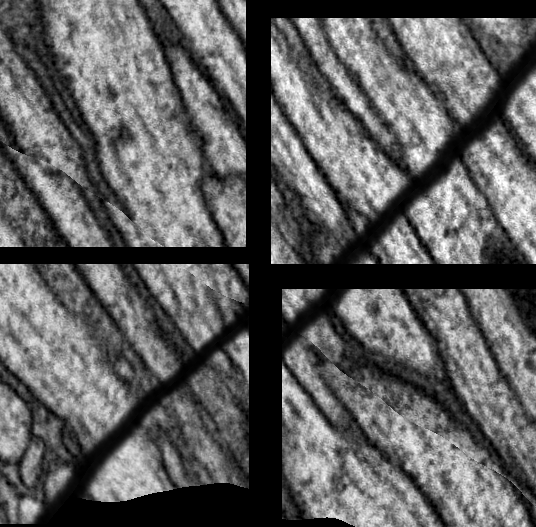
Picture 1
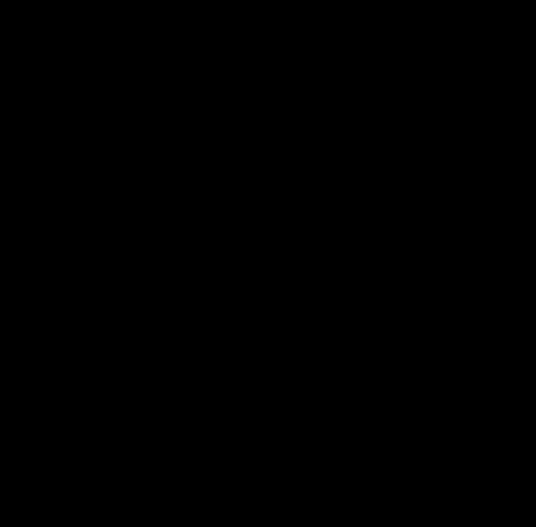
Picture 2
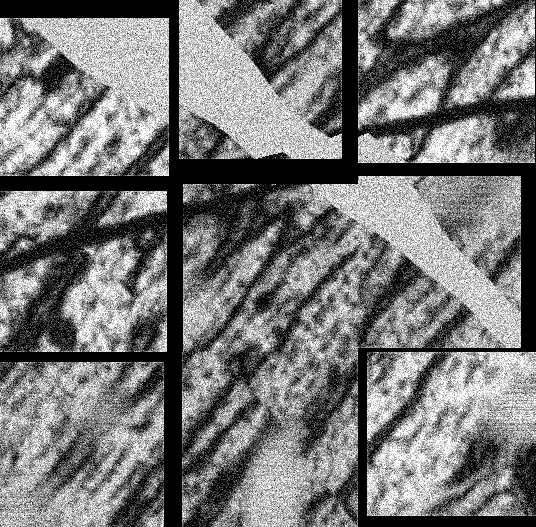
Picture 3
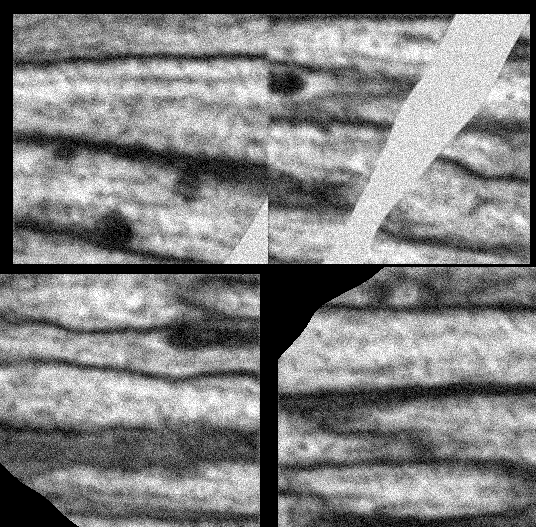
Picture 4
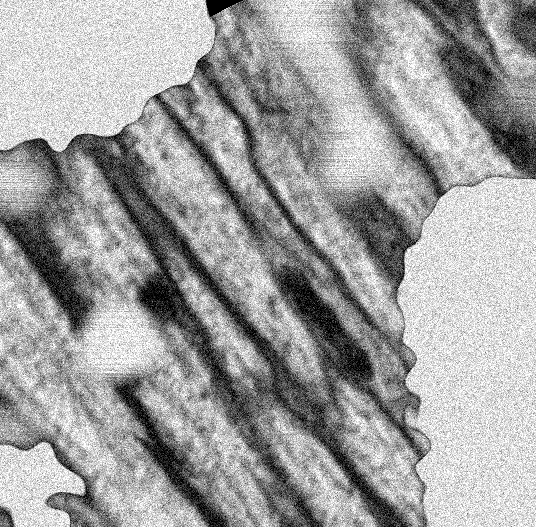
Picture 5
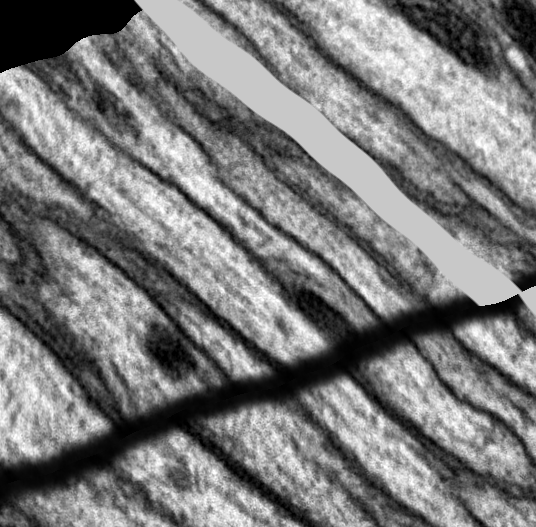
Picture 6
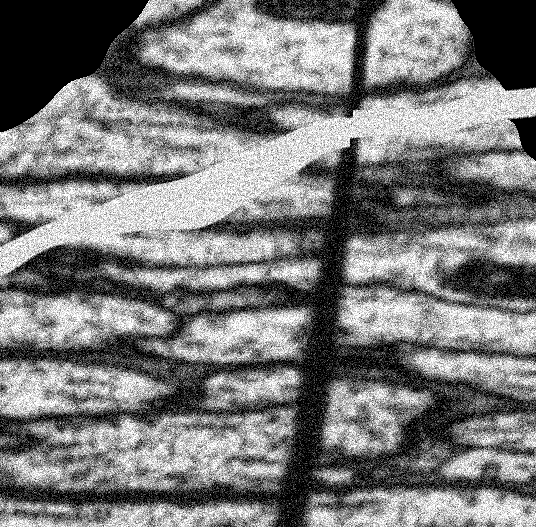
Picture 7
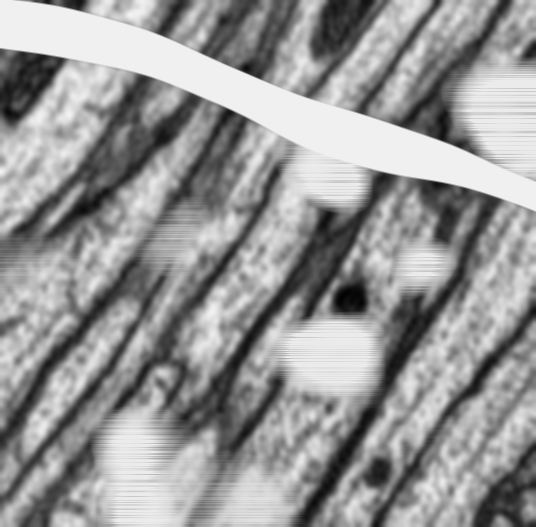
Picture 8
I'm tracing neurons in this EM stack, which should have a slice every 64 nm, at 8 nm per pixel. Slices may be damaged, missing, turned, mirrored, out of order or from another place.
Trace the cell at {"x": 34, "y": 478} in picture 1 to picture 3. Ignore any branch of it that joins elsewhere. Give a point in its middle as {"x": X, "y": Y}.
{"x": 2, "y": 34}

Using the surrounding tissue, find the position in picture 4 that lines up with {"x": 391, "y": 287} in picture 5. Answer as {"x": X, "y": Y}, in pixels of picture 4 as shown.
{"x": 219, "y": 414}

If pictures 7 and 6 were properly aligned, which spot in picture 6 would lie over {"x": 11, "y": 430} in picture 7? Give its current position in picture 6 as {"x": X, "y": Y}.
{"x": 403, "y": 519}

